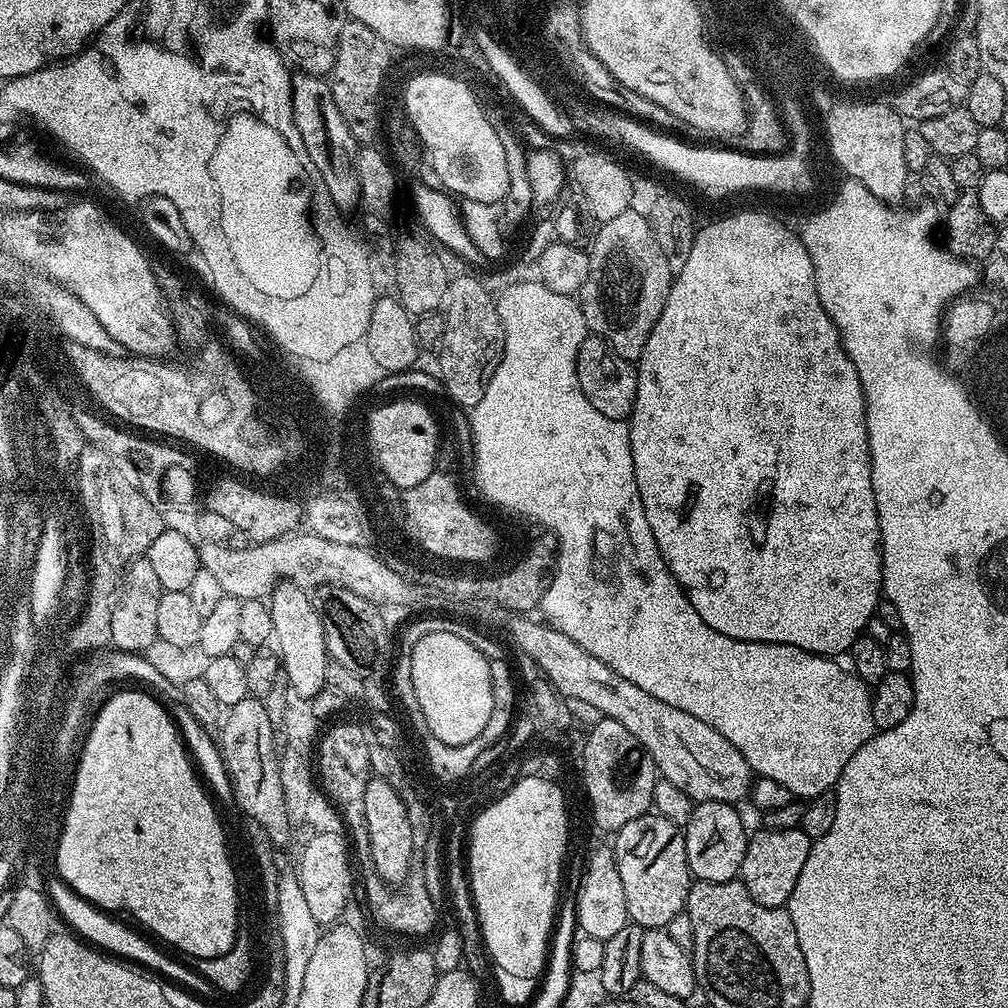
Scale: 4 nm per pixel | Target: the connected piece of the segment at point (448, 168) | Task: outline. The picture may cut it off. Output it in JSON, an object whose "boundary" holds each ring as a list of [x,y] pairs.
{"boundary":[[[420,70],[417,76],[409,78],[408,85],[404,88],[402,108],[423,145],[427,163],[438,174],[443,187],[453,197],[461,201],[499,202],[496,196],[500,196],[500,192],[507,192],[507,187],[510,186],[510,173],[506,166],[505,151],[502,150],[502,145],[498,142],[494,130],[488,128],[486,114],[480,112],[479,104],[470,106],[468,92],[462,91],[459,84],[455,82],[445,82],[444,76],[430,76],[426,70]]]}

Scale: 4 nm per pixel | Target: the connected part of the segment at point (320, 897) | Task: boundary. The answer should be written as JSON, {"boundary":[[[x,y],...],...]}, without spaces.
{"boundary":[[[317,831],[315,833],[317,836],[312,836],[305,842],[304,849],[300,852],[298,875],[308,909],[320,925],[332,926],[343,917],[340,915],[343,914],[344,907],[352,896],[354,864],[350,859],[349,841],[341,833],[340,837],[336,832],[324,831]]]}

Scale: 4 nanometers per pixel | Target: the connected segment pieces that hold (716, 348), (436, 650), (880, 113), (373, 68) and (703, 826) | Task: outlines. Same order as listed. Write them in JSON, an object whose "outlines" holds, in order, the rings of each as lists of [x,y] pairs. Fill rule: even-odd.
{"outlines":[[[[740,212],[740,213],[738,213],[738,214],[737,214],[737,216],[728,216],[728,217],[726,217],[726,216],[724,216],[724,217],[723,217],[723,218],[720,218],[720,219],[719,219],[719,221],[718,221],[718,222],[717,222],[717,223],[716,223],[716,228],[711,228],[711,227],[709,227],[709,226],[708,226],[708,233],[707,233],[707,234],[705,234],[705,236],[700,236],[700,244],[696,244],[696,245],[695,245],[695,246],[694,246],[694,247],[693,247],[693,248],[692,248],[692,260],[688,260],[688,261],[686,261],[686,266],[685,266],[685,268],[684,268],[684,276],[679,276],[679,278],[678,278],[678,282],[674,282],[674,283],[673,283],[673,284],[672,284],[672,289],[671,289],[671,290],[670,290],[670,294],[669,294],[669,295],[668,295],[668,297],[667,297],[667,298],[666,298],[666,306],[662,306],[662,314],[658,314],[658,322],[654,322],[654,330],[650,330],[650,338],[646,338],[646,346],[645,346],[645,347],[644,347],[644,349],[643,349],[643,350],[642,350],[642,354],[641,354],[641,355],[640,355],[640,358],[639,358],[639,361],[638,361],[638,363],[637,363],[637,364],[636,364],[636,365],[635,365],[635,369],[636,369],[636,397],[635,397],[635,398],[634,398],[634,410],[633,410],[633,411],[632,411],[632,414],[631,414],[631,417],[630,417],[630,427],[629,427],[629,430],[628,430],[628,433],[629,433],[629,434],[630,434],[630,446],[631,446],[631,447],[632,447],[632,457],[633,457],[633,458],[634,458],[634,474],[635,474],[635,475],[636,475],[636,481],[637,481],[637,482],[638,482],[638,494],[639,494],[639,495],[640,495],[640,497],[641,497],[641,498],[642,498],[642,506],[643,506],[643,507],[644,507],[644,509],[645,509],[645,510],[646,510],[646,522],[650,522],[650,530],[651,530],[651,531],[652,531],[652,533],[653,533],[653,534],[654,534],[654,542],[658,542],[658,550],[659,550],[659,551],[660,551],[660,556],[661,556],[661,558],[663,558],[663,560],[664,560],[664,561],[665,561],[665,562],[666,562],[666,566],[667,566],[667,567],[668,567],[668,569],[669,569],[669,570],[670,570],[670,574],[671,574],[671,575],[672,575],[672,577],[674,577],[674,579],[676,579],[676,580],[677,580],[677,581],[678,581],[678,583],[679,583],[679,584],[680,584],[680,588],[681,588],[681,590],[683,590],[683,592],[685,592],[685,593],[686,593],[686,594],[687,594],[687,595],[688,595],[688,601],[690,601],[690,603],[692,603],[692,605],[693,605],[693,606],[694,606],[694,610],[698,610],[698,614],[702,614],[702,622],[706,622],[706,626],[710,626],[710,627],[711,627],[711,628],[713,628],[713,629],[714,629],[714,630],[718,630],[718,634],[726,634],[726,635],[727,635],[727,636],[729,636],[729,637],[730,637],[730,638],[738,638],[738,639],[739,639],[739,640],[749,640],[749,641],[750,641],[750,642],[762,642],[762,643],[763,643],[763,644],[785,644],[785,645],[786,645],[786,646],[798,646],[798,647],[799,647],[799,648],[804,648],[804,649],[805,649],[805,650],[806,650],[806,651],[807,651],[807,652],[815,652],[815,653],[816,653],[816,655],[817,655],[817,656],[830,656],[830,657],[833,657],[833,658],[836,658],[836,657],[839,657],[839,655],[838,655],[838,654],[839,654],[839,652],[844,652],[844,653],[847,653],[847,652],[848,652],[848,651],[849,651],[849,649],[851,649],[851,646],[852,646],[852,643],[854,643],[854,642],[855,642],[855,640],[856,640],[856,637],[857,637],[857,636],[859,636],[859,635],[861,635],[861,633],[863,633],[863,632],[864,632],[864,631],[865,631],[865,629],[867,629],[867,626],[868,626],[868,621],[869,621],[869,620],[871,620],[871,619],[872,619],[872,617],[873,617],[873,615],[874,615],[874,613],[875,613],[875,611],[876,611],[876,606],[877,606],[877,604],[879,604],[879,603],[880,603],[880,601],[881,601],[881,599],[882,599],[882,589],[883,589],[883,586],[884,586],[884,583],[883,583],[883,582],[882,582],[882,554],[881,554],[881,553],[880,553],[880,527],[879,527],[879,526],[878,526],[878,510],[877,510],[877,509],[876,509],[876,503],[875,503],[875,502],[874,502],[874,486],[873,486],[873,485],[872,485],[872,459],[871,459],[871,458],[870,458],[870,450],[869,450],[869,449],[868,449],[868,427],[867,427],[867,426],[866,426],[866,414],[865,414],[865,413],[864,413],[864,391],[863,391],[863,390],[862,390],[862,386],[861,386],[861,385],[860,385],[860,379],[859,379],[859,378],[858,378],[858,370],[857,370],[857,369],[856,369],[856,367],[854,367],[854,365],[853,365],[853,364],[852,364],[852,363],[851,363],[851,362],[850,362],[850,358],[849,358],[849,357],[848,357],[848,352],[847,352],[847,351],[846,351],[846,350],[845,350],[845,349],[844,349],[844,344],[843,344],[843,342],[842,342],[842,341],[840,341],[840,332],[839,332],[839,331],[838,331],[838,330],[837,330],[837,328],[836,328],[836,324],[835,324],[835,323],[834,323],[834,321],[832,321],[832,320],[831,320],[831,318],[830,318],[830,317],[829,317],[829,316],[828,316],[828,311],[826,311],[826,309],[824,309],[824,307],[823,307],[823,306],[822,306],[822,302],[821,302],[821,301],[820,301],[820,299],[819,299],[819,298],[818,298],[818,290],[817,290],[817,289],[816,289],[816,279],[815,279],[815,278],[814,278],[814,270],[813,270],[813,269],[812,269],[812,268],[811,268],[811,266],[812,266],[812,259],[811,259],[811,258],[810,258],[810,254],[809,254],[809,253],[808,253],[808,252],[805,252],[805,251],[804,251],[804,241],[803,241],[803,240],[801,240],[801,239],[799,239],[799,238],[798,238],[798,236],[797,236],[797,233],[796,233],[796,232],[795,232],[795,231],[793,231],[793,232],[791,232],[791,230],[790,230],[790,229],[788,229],[788,228],[787,228],[787,226],[786,226],[786,225],[784,225],[784,224],[779,224],[779,222],[778,222],[778,221],[776,221],[776,220],[775,220],[775,218],[774,218],[774,217],[772,217],[772,216],[767,216],[767,214],[766,214],[766,213],[764,213],[764,212]],[[804,300],[809,300],[809,302],[810,302],[810,303],[812,303],[812,304],[808,304],[808,305],[804,305]]],[[[432,633],[414,646],[412,674],[414,693],[425,715],[426,726],[442,743],[460,747],[473,742],[492,709],[492,666],[467,635]]],[[[875,102],[871,107],[843,107],[832,112],[829,125],[835,167],[847,179],[857,180],[870,194],[885,202],[896,202],[908,188],[910,173],[906,166],[904,134],[906,124],[887,105]]],[[[351,18],[345,19],[342,30],[338,34],[336,57],[330,73],[332,97],[334,106],[338,106],[338,114],[342,114],[342,118],[346,118],[346,126],[350,126],[350,134],[360,146],[375,145],[377,143],[376,131],[379,133],[382,128],[382,110],[380,114],[378,96],[384,88],[384,75],[389,71],[385,65],[385,61],[388,61],[388,55],[385,55],[385,44],[387,44],[385,41],[380,44],[378,34],[374,34],[374,30],[370,30],[370,26],[362,26],[362,22]]],[[[709,800],[699,801],[693,807],[692,817],[682,831],[686,842],[688,869],[696,880],[726,882],[739,877],[750,832],[749,829],[744,829],[744,820],[738,809],[736,804]]]]}

